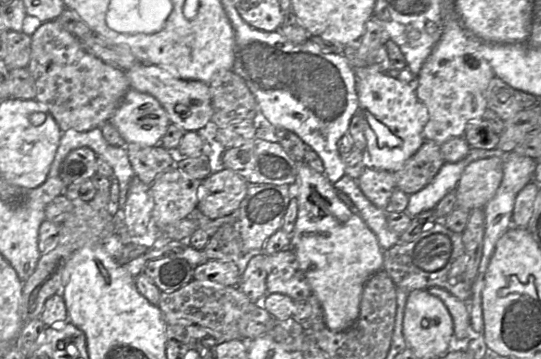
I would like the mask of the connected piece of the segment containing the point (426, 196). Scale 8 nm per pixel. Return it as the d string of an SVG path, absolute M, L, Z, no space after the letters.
M470 147L464 159L456 163L445 162L428 185L409 195L406 213L414 217L422 212L433 210L445 195L455 190L465 167L472 161L490 157L504 160L507 154L498 148L485 150Z

